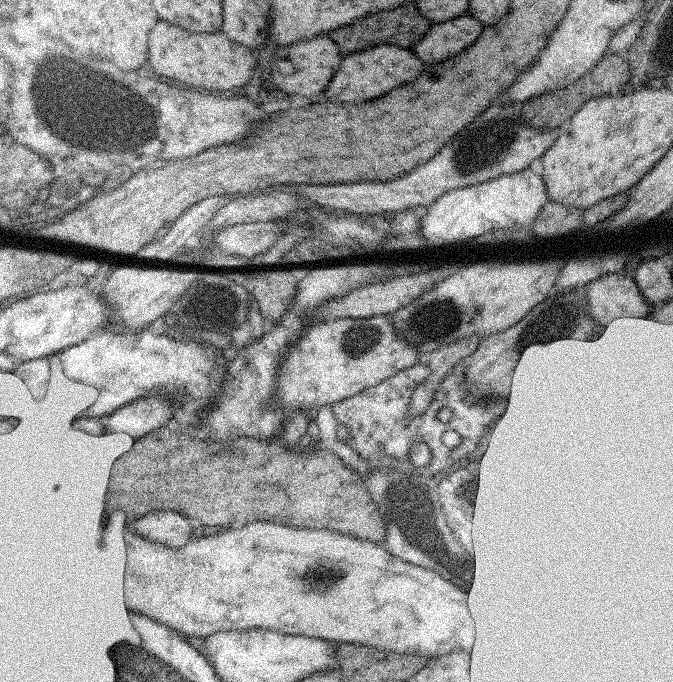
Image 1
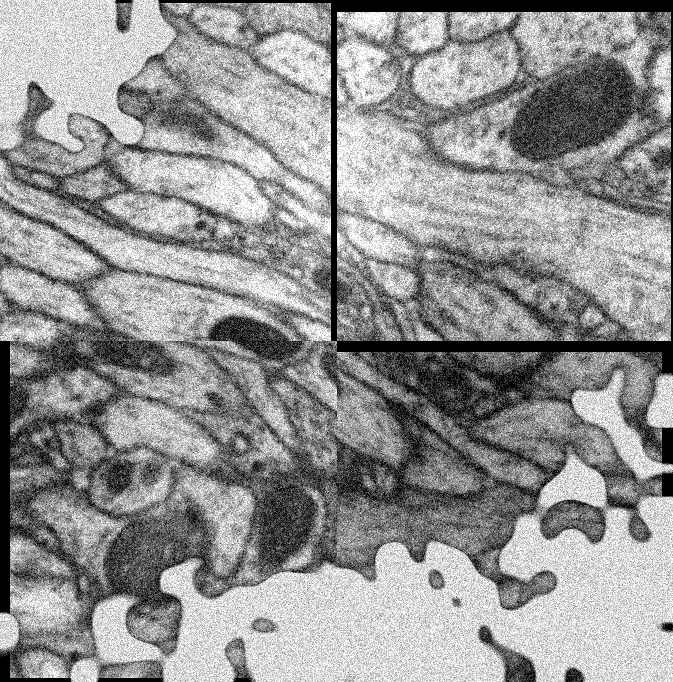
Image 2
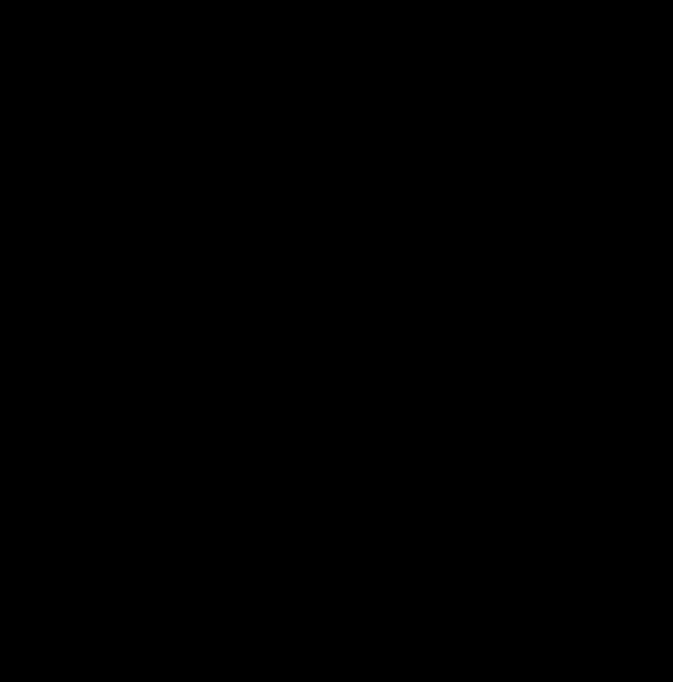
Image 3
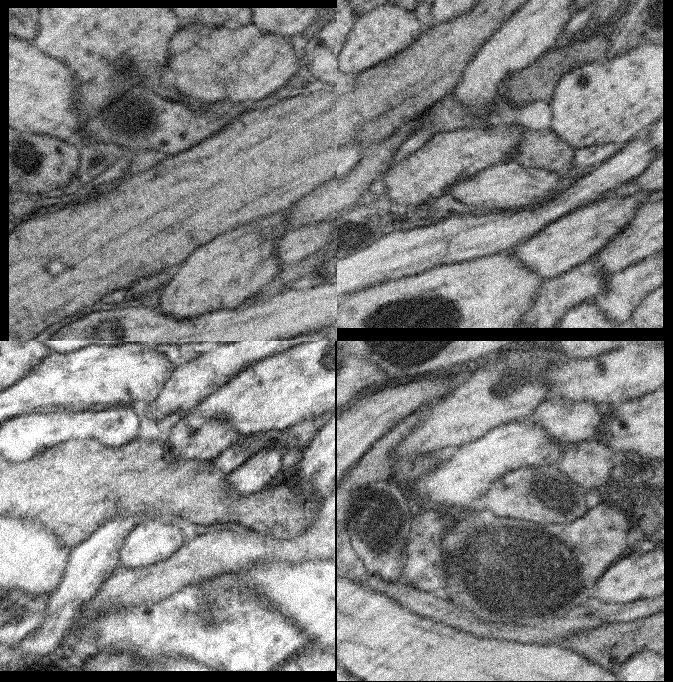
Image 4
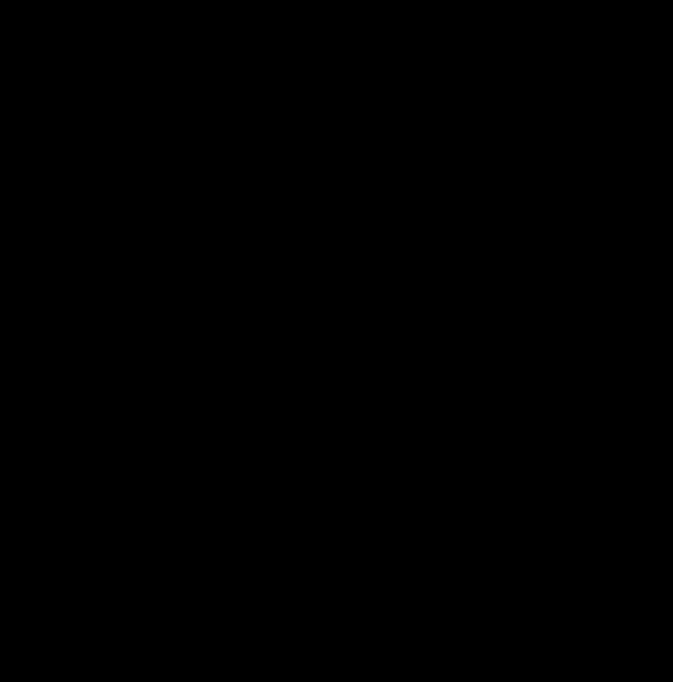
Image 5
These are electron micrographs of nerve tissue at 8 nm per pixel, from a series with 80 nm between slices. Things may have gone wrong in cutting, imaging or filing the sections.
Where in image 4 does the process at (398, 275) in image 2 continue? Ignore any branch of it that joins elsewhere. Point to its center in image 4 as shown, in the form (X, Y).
(295, 246)

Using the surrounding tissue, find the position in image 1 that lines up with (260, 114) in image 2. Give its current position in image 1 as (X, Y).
(419, 133)

